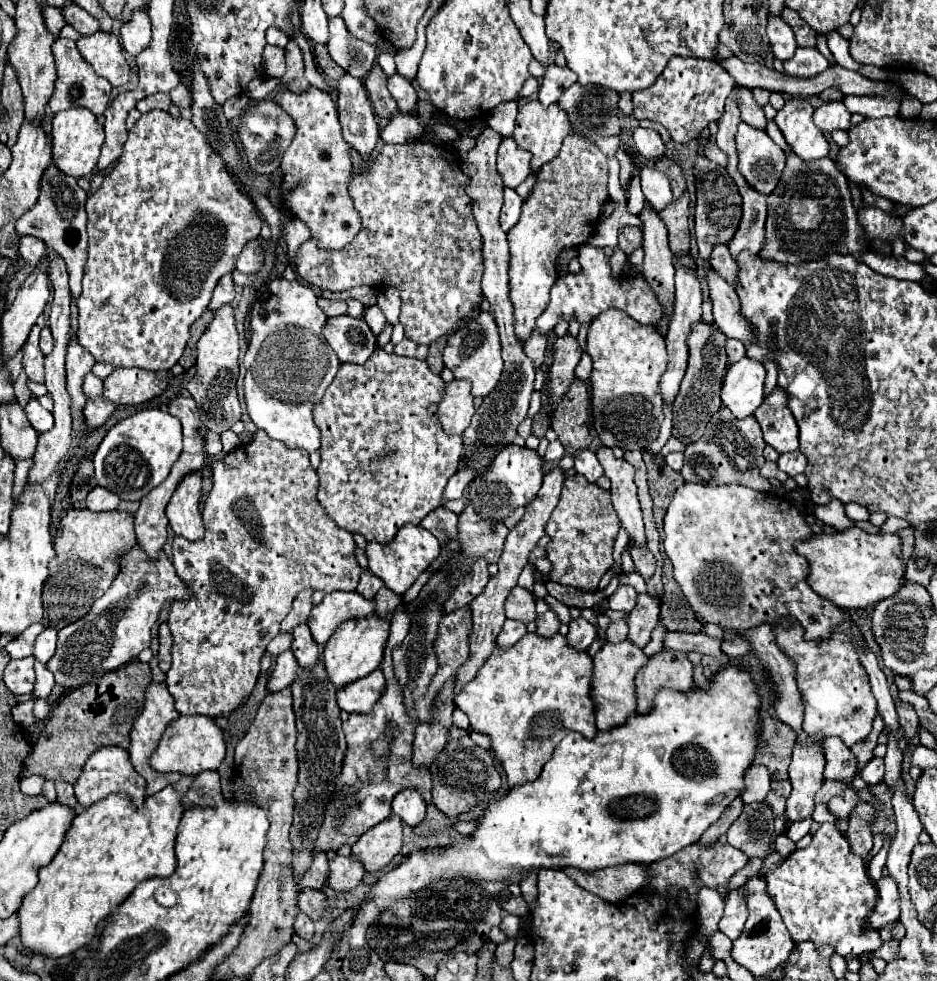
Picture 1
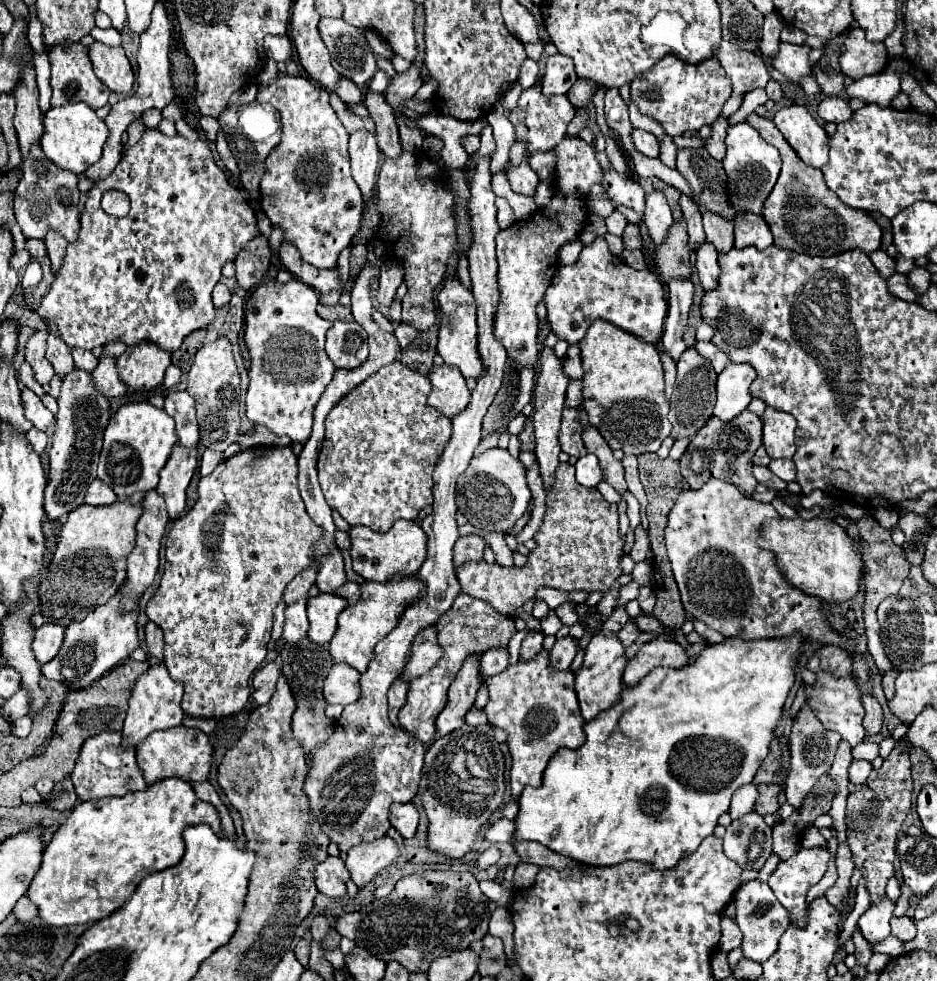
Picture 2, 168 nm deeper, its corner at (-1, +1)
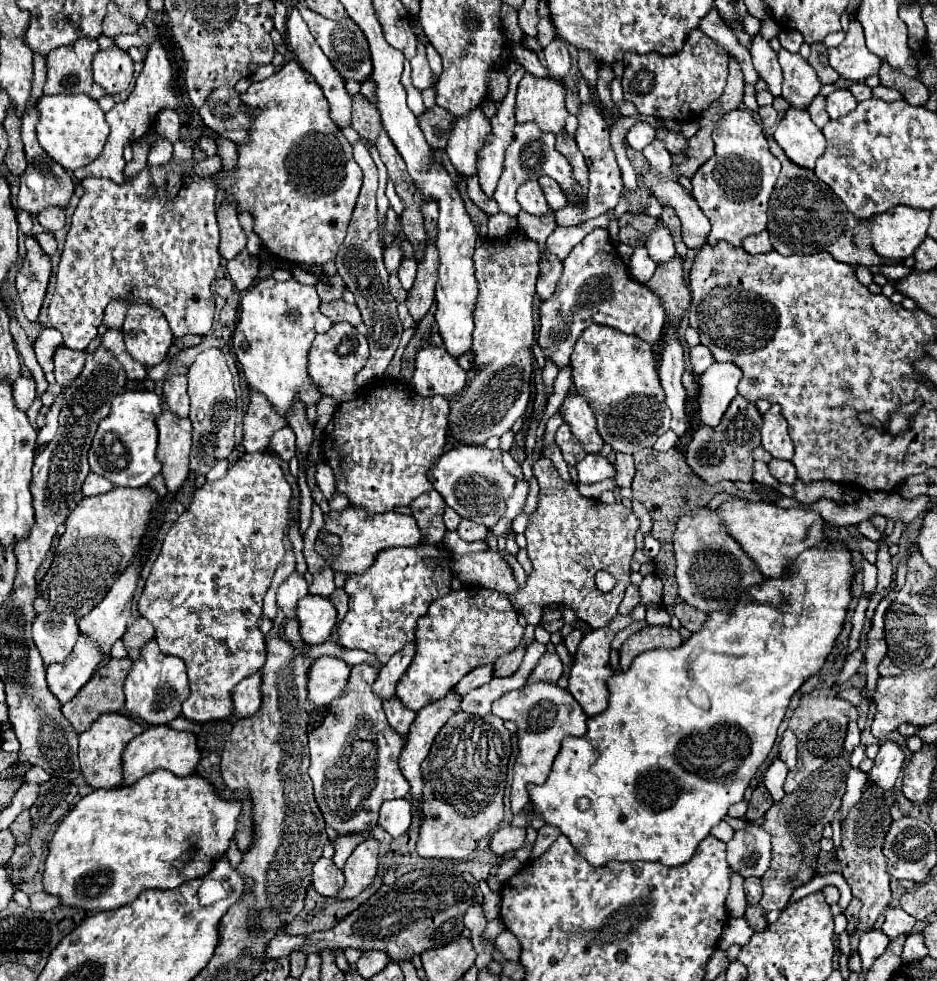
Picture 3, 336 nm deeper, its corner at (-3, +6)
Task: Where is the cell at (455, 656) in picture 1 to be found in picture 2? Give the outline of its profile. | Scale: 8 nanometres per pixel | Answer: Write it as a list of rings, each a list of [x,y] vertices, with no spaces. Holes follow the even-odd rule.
[[[429,626],[421,630],[411,642],[411,652],[399,678],[403,678],[403,682],[409,682],[415,676],[423,676],[431,666],[435,666],[435,662],[439,662],[441,654],[443,652],[439,650],[439,644],[435,642],[435,628]]]

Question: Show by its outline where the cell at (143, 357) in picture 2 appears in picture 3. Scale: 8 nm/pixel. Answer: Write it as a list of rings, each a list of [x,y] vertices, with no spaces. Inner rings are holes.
[[[131,305],[127,309],[123,335],[127,353],[143,367],[159,365],[167,357],[167,351],[173,343],[165,317],[151,307],[139,305]]]

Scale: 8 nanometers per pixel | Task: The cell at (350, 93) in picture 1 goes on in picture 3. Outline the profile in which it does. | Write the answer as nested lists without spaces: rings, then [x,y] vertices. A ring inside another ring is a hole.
[[[363,137],[353,145],[355,161],[363,169],[363,187],[361,187],[361,193],[359,193],[359,199],[357,199],[357,205],[353,211],[353,219],[347,229],[347,237],[341,243],[339,253],[337,253],[337,273],[343,277],[345,285],[353,291],[353,295],[357,299],[357,307],[367,325],[367,341],[369,341],[369,349],[371,349],[367,365],[357,373],[357,387],[363,387],[363,385],[383,377],[385,367],[393,359],[399,339],[401,339],[401,333],[403,333],[401,321],[397,317],[397,303],[389,291],[389,275],[383,265],[383,249],[379,247],[379,235],[377,235],[379,223],[377,223],[377,203],[375,203],[375,193],[377,193],[379,181],[377,181],[377,167],[373,163],[369,149],[371,149],[369,141]]]

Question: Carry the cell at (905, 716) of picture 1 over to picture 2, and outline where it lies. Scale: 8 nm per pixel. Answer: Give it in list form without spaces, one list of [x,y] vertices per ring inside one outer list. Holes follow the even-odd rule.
[[[903,740],[897,742],[893,752],[883,760],[883,766],[879,770],[873,770],[867,778],[867,784],[857,786],[853,794],[847,798],[847,812],[845,812],[845,824],[847,824],[847,844],[853,854],[855,868],[861,870],[861,876],[865,878],[867,892],[871,898],[871,904],[879,902],[885,896],[887,880],[893,876],[893,862],[895,862],[895,844],[897,836],[903,828],[903,820],[909,814],[911,808],[911,764],[909,764],[909,750]]]

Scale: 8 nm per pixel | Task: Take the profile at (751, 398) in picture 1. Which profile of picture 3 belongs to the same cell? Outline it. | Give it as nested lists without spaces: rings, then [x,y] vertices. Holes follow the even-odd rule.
[[[713,363],[701,377],[699,395],[699,415],[709,427],[719,425],[723,413],[731,405],[733,397],[739,395],[737,385],[741,381],[741,369],[733,363]]]

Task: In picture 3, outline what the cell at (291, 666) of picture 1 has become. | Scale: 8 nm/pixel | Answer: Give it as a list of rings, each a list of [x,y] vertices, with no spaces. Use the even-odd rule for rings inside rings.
[[[261,673],[245,677],[235,689],[233,689],[233,703],[235,703],[235,715],[237,717],[249,717],[257,713],[259,705],[263,701],[261,693]]]

